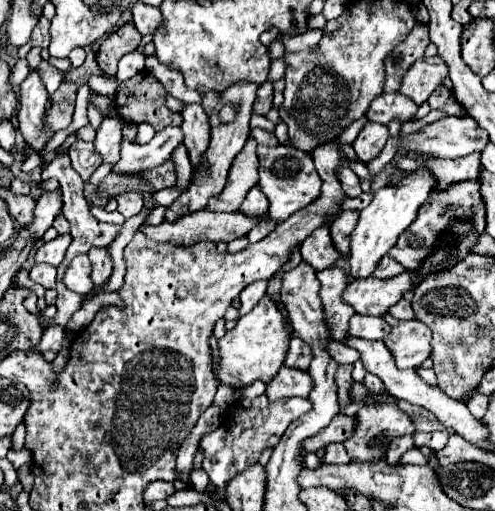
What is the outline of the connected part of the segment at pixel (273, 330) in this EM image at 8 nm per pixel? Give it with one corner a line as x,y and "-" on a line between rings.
271,295
263,297
251,313
243,315
237,321
235,329
227,331
225,337
219,339
219,355
221,355
221,365
217,371
219,381
231,387
251,385
255,379
269,383
277,375
279,367
285,363
291,337
293,337
291,323
289,319
285,319
283,309
273,301

